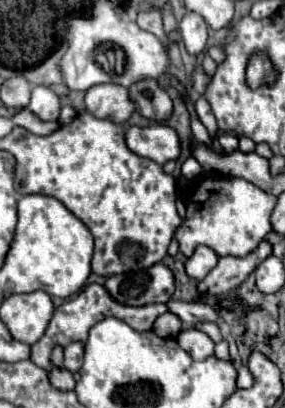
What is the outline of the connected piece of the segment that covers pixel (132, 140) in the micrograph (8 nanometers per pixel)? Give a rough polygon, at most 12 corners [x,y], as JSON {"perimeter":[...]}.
{"perimeter":[[127,126],[131,152],[159,164],[179,156],[169,126]]}

